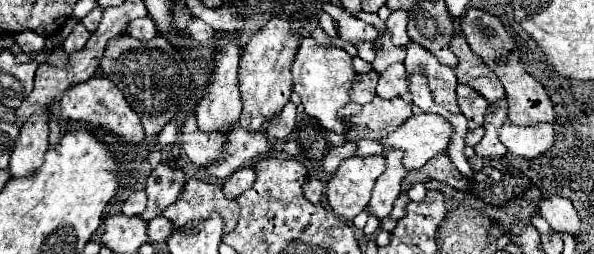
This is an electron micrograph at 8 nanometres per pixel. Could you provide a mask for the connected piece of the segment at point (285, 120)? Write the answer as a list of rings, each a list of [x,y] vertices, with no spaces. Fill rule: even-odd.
[[[287,103],[283,107],[283,111],[279,113],[279,119],[275,119],[275,123],[271,123],[271,127],[267,127],[267,135],[271,139],[285,139],[293,127],[295,127],[295,103]]]

